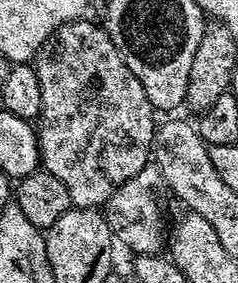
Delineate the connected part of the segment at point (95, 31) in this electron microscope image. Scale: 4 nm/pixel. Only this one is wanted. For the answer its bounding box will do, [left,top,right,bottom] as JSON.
[33,18,156,209]

